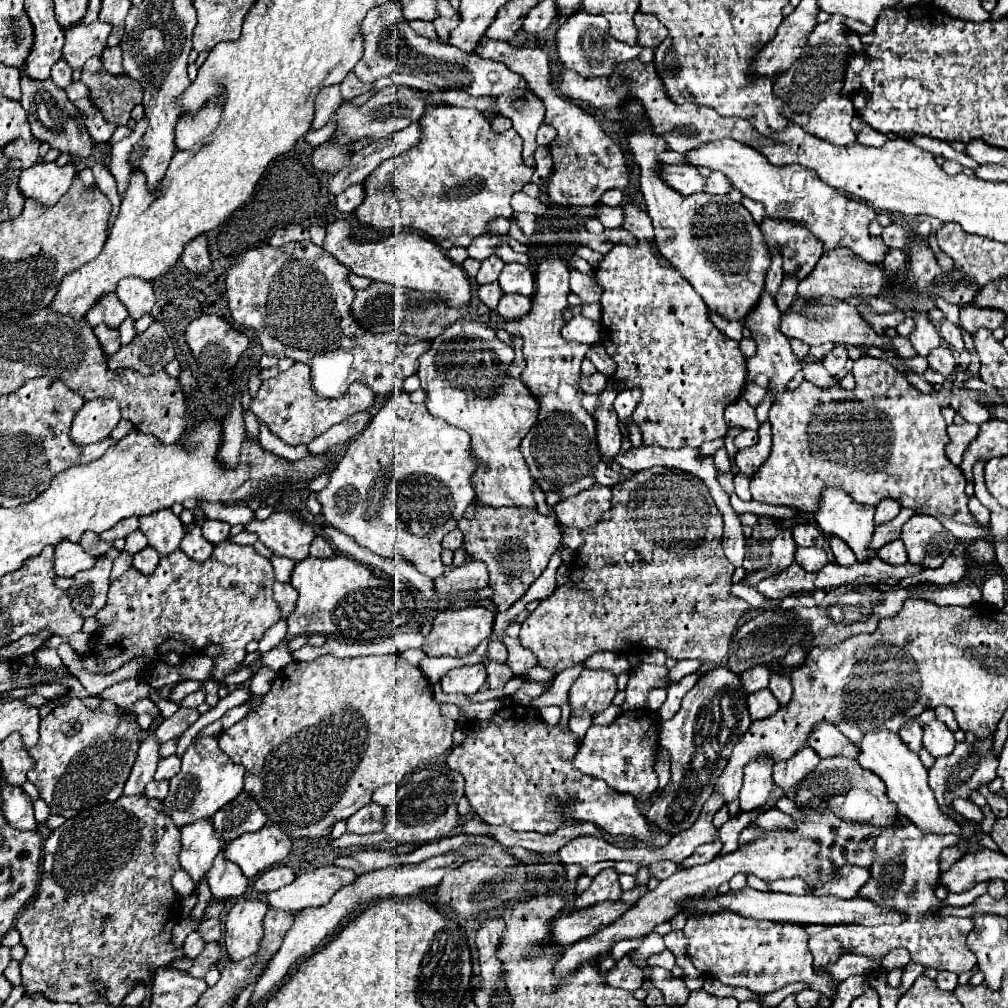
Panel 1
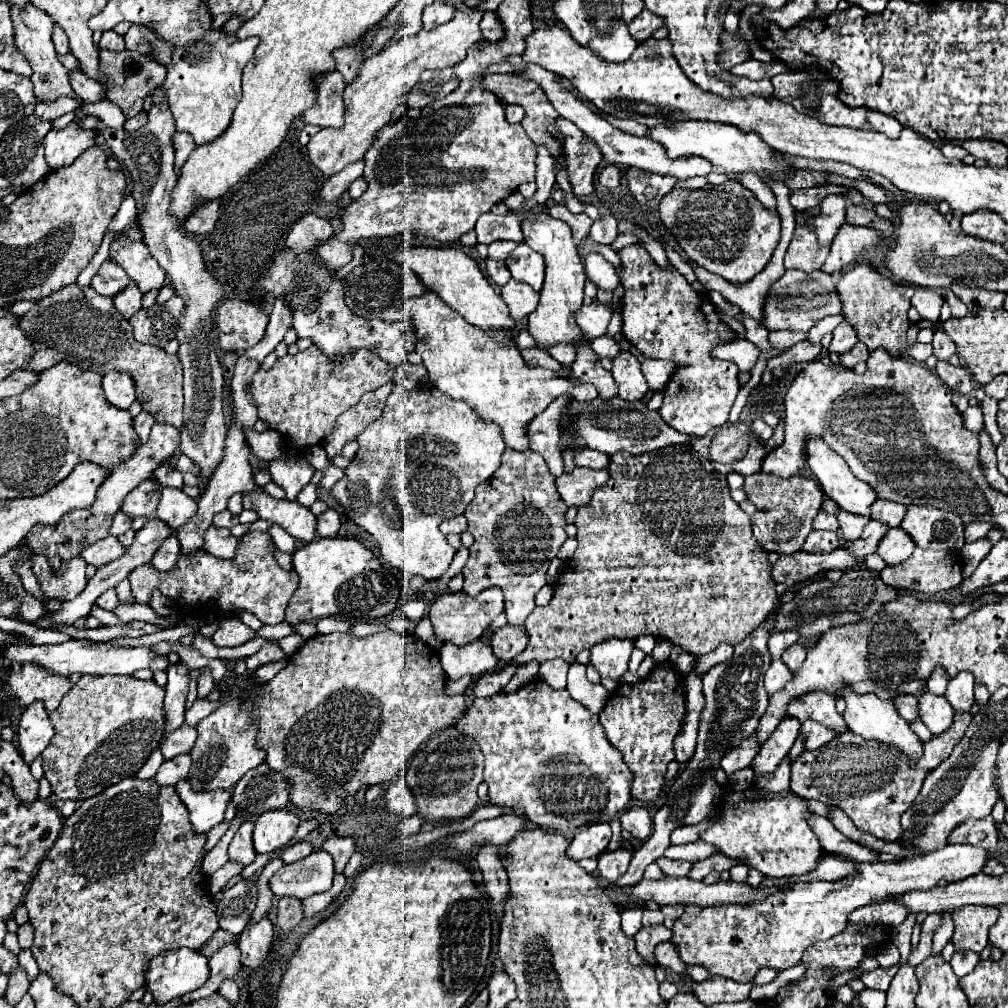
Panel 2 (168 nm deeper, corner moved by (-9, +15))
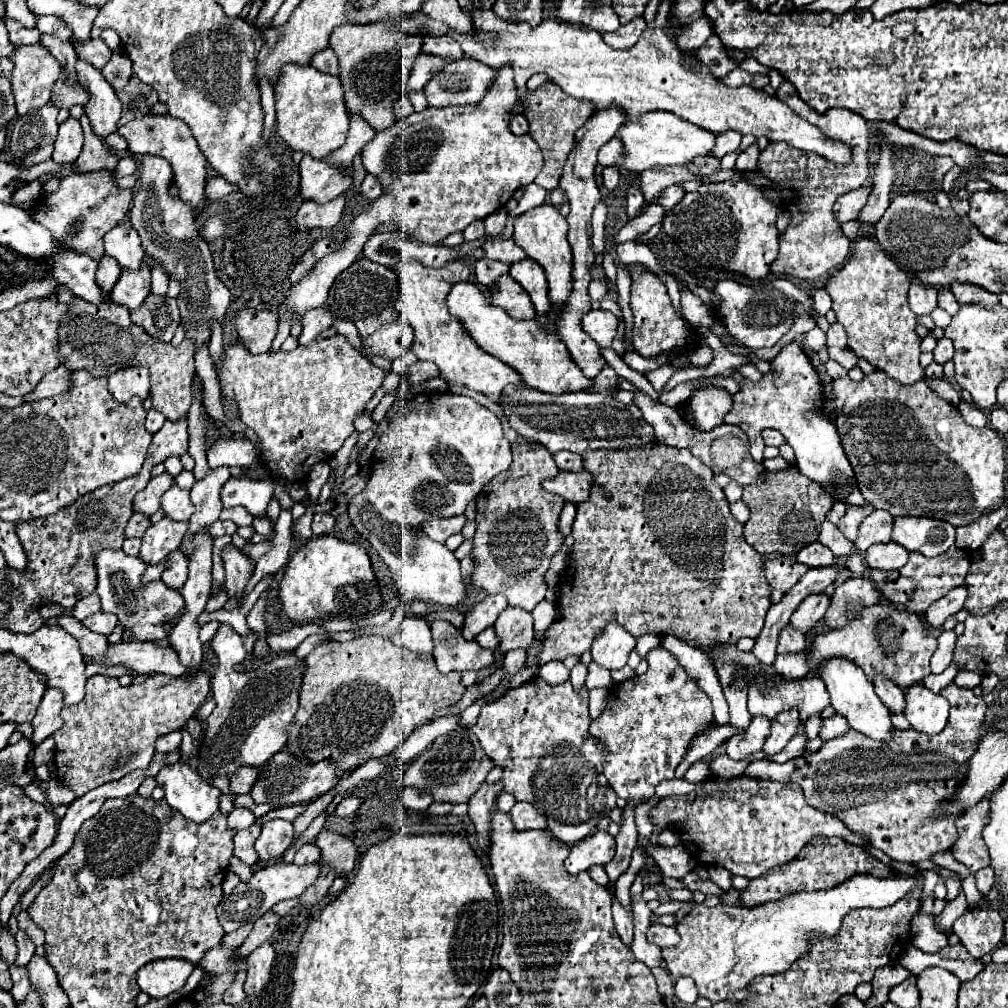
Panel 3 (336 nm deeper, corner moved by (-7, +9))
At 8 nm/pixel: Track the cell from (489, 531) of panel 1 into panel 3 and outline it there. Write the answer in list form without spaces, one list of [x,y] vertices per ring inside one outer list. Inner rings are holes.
[[[513,444],[513,462],[507,472],[497,474],[485,488],[483,494],[477,498],[477,530],[473,536],[473,574],[471,584],[481,590],[483,594],[505,594],[509,606],[523,608],[531,612],[543,598],[545,598],[545,572],[549,568],[551,556],[561,550],[563,546],[563,534],[559,532],[559,516],[565,506],[563,498],[555,494],[547,494],[541,488],[543,480],[555,478],[559,468],[555,466],[553,454],[545,448],[531,448],[527,444]]]

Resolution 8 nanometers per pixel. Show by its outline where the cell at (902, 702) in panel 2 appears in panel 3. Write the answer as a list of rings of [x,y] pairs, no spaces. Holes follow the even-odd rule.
[[[875,678],[875,692],[883,700],[883,704],[891,710],[891,714],[903,714],[905,710],[905,694],[899,686],[893,682],[887,682],[887,678]]]

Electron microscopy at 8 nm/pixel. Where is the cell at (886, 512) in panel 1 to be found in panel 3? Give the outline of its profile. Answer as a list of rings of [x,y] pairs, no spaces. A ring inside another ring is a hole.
[[[873,510],[861,524],[859,536],[855,540],[855,548],[859,552],[865,552],[871,544],[877,542],[889,542],[891,540],[891,528],[893,528],[893,516],[885,510]]]

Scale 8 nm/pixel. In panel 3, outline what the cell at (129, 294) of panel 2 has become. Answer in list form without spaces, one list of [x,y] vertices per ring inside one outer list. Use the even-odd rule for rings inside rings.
[[[143,266],[143,270],[139,270],[139,274],[131,274],[129,270],[123,270],[119,282],[115,284],[115,288],[111,292],[111,300],[127,306],[133,312],[149,296],[149,284],[151,284],[149,266]]]

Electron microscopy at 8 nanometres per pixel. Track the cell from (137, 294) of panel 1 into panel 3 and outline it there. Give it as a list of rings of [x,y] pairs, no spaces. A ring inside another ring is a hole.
[[[121,222],[105,234],[105,254],[115,258],[125,270],[139,270],[145,264],[145,254],[129,222]]]

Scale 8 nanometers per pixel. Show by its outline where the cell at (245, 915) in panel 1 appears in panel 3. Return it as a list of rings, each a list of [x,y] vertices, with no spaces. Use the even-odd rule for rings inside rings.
[[[263,942],[255,948],[247,958],[247,980],[245,980],[245,994],[259,994],[265,984],[269,982],[271,964],[275,958],[275,948],[271,942]]]

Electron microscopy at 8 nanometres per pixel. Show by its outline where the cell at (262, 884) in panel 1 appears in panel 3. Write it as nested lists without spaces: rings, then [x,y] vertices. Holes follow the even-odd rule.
[[[303,844],[297,852],[295,852],[295,864],[311,864],[311,862],[319,862],[319,848],[315,844]]]

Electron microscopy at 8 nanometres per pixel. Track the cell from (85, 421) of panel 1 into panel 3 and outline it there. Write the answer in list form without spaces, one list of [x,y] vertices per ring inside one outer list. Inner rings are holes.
[[[125,368],[117,374],[109,376],[109,392],[113,394],[117,404],[131,402],[133,396],[141,400],[149,394],[149,374],[147,368]]]

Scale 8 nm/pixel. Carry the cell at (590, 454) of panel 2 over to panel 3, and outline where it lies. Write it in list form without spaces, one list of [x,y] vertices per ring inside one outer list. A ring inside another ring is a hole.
[[[559,452],[555,454],[555,464],[559,466],[559,470],[569,470],[569,472],[581,472],[583,470],[583,458],[575,452]]]

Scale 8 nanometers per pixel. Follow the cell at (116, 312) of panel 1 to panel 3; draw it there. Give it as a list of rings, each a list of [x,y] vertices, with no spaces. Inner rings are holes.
[[[103,256],[103,258],[99,260],[99,268],[97,268],[97,276],[95,276],[97,286],[99,286],[105,294],[109,294],[109,292],[113,290],[115,282],[119,280],[119,276],[121,276],[121,268],[117,266],[117,262],[115,262],[113,258],[109,258],[109,256]]]

